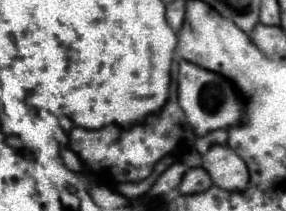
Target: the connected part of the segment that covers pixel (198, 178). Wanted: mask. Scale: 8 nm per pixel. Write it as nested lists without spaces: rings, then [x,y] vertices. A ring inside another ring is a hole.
[[[190,168],[190,170],[184,174],[178,190],[180,190],[182,194],[198,194],[198,192],[208,190],[210,186],[212,186],[212,180],[210,180],[210,176],[206,174],[206,170],[202,170],[202,168]]]

